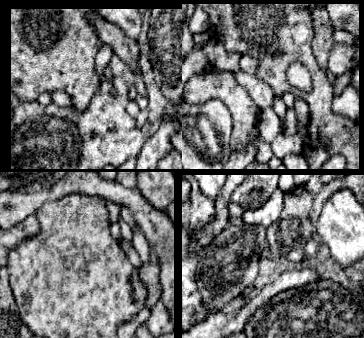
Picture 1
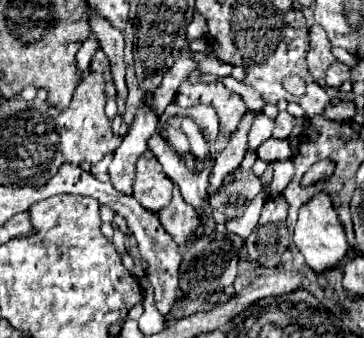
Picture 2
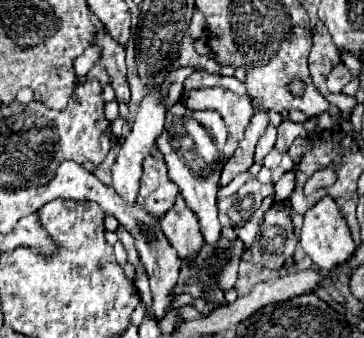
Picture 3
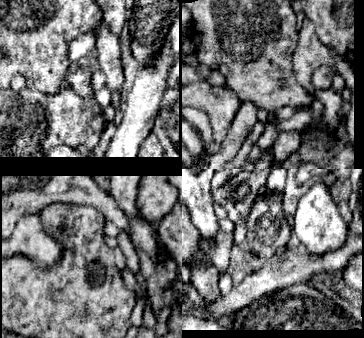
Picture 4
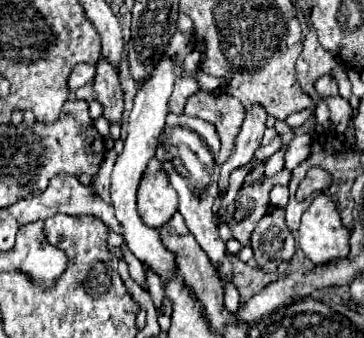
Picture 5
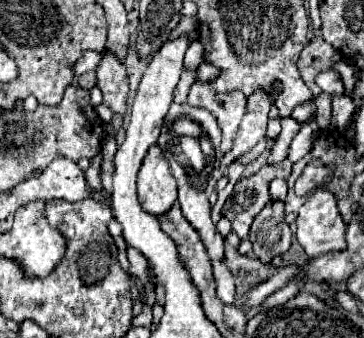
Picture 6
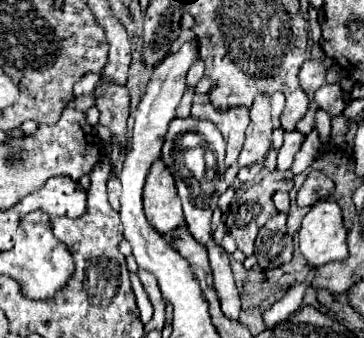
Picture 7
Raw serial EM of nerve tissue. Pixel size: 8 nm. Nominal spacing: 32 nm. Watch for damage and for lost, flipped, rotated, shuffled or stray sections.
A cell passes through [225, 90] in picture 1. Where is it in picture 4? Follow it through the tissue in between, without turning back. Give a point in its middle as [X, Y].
[221, 104]

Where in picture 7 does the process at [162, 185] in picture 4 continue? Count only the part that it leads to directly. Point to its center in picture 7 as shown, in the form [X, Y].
[163, 210]

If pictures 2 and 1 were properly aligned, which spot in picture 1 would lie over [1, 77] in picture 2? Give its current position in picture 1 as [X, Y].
[16, 86]

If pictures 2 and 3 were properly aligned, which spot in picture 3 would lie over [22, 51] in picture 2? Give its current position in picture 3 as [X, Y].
[20, 53]

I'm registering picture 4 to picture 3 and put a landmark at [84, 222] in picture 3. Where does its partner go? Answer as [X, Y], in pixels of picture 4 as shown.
[82, 225]

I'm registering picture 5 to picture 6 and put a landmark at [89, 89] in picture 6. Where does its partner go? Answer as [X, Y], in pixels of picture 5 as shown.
[85, 104]

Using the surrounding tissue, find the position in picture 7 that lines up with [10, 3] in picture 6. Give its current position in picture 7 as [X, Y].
[2, 27]

